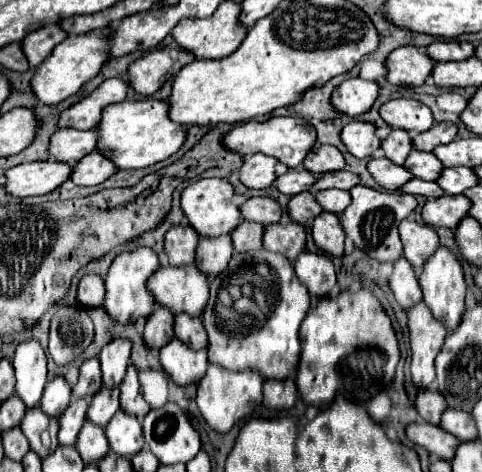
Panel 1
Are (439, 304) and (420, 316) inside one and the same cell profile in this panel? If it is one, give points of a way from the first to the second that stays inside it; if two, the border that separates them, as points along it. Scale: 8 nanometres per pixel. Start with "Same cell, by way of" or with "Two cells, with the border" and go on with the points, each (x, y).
Two cells, with the border (423, 302), (428, 305), (434, 317), (439, 319), (440, 323), (443, 323), (449, 332)

